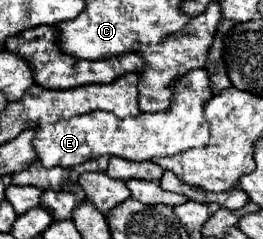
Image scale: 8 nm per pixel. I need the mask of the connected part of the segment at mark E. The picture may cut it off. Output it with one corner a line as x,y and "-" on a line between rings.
190,70
180,80
176,80
172,104
166,112
118,118
104,110
94,110
90,114
58,120
56,124
46,124
36,128
32,146
34,152
46,168
66,166
72,168
86,160
98,158
102,154
122,156
126,160
150,160
156,156
172,156
196,146
206,146
210,138
208,120
204,118
204,102
212,98
208,72

